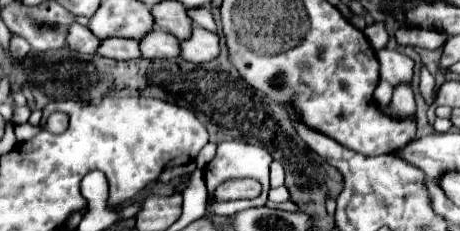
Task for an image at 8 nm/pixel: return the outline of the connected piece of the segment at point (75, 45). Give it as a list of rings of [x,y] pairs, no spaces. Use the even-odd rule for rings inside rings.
[[[75,23],[71,25],[71,29],[67,31],[67,45],[73,51],[81,51],[81,53],[95,53],[95,49],[99,47],[99,39],[83,25]]]

